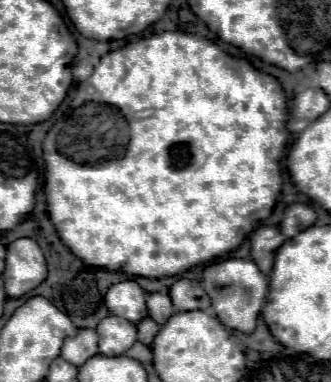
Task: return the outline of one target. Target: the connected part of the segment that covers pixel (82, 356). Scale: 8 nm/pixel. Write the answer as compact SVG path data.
M77 330L77 334L73 338L65 340L61 358L65 358L67 362L71 362L75 366L81 366L97 352L99 352L97 350L97 332L95 330Z

